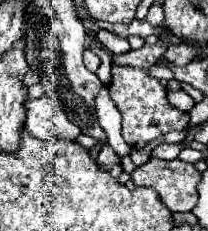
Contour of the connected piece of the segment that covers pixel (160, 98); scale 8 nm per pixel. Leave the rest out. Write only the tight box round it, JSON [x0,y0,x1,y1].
[108,64,188,148]

